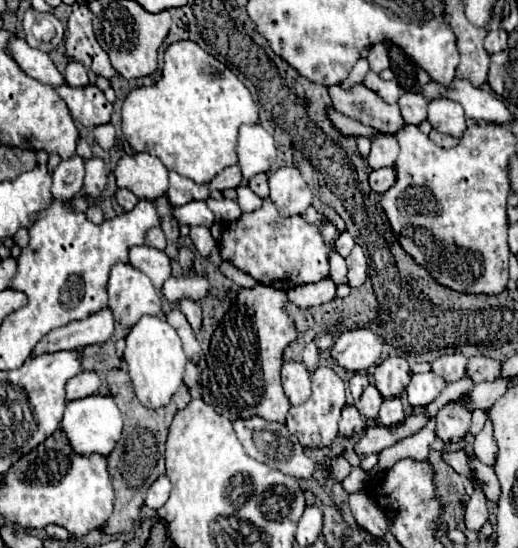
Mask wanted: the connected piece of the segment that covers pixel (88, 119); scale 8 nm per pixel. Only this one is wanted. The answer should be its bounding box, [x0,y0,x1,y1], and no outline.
[56,84,112,128]

